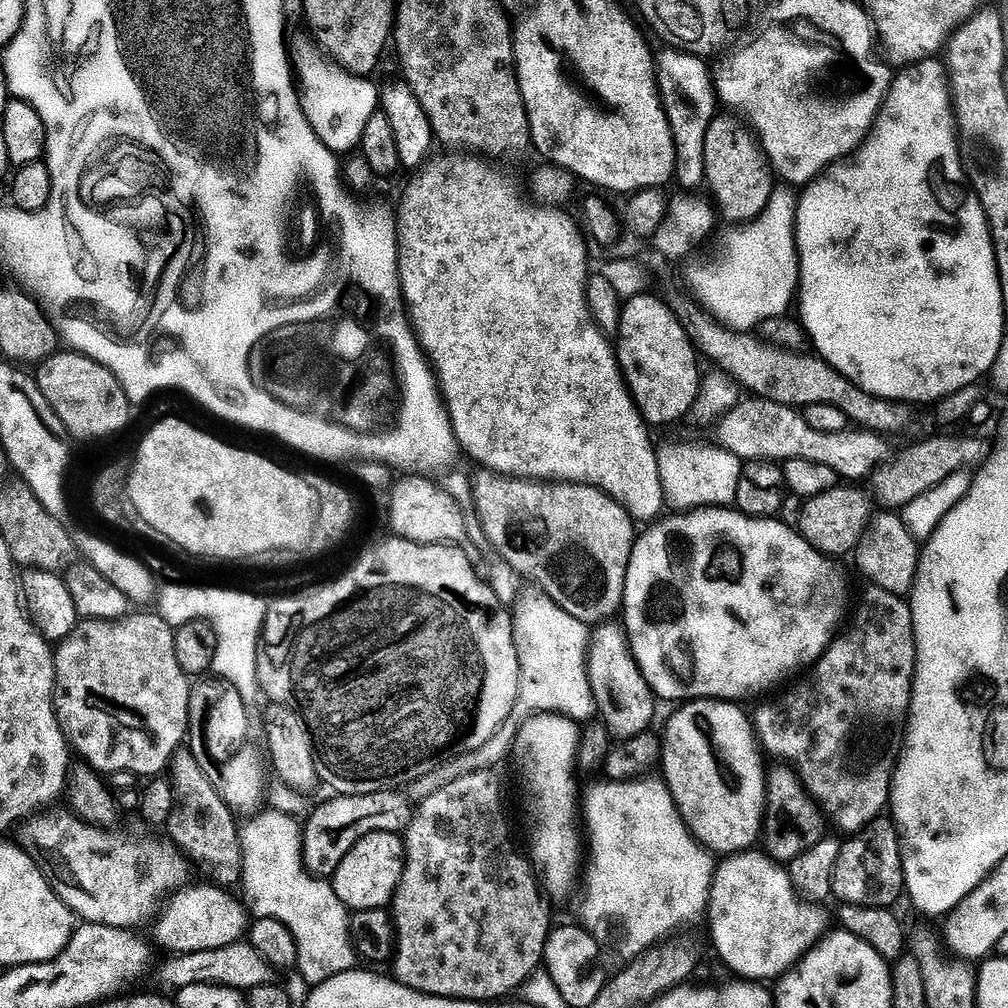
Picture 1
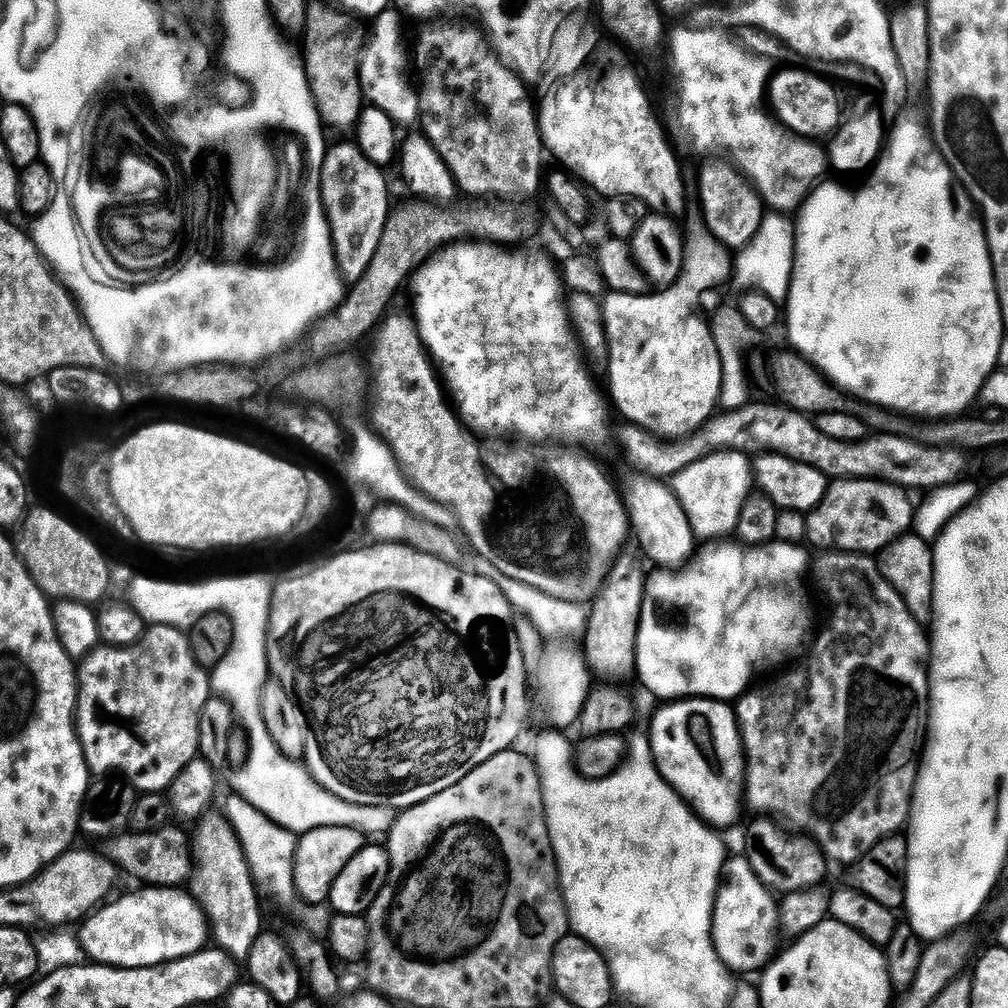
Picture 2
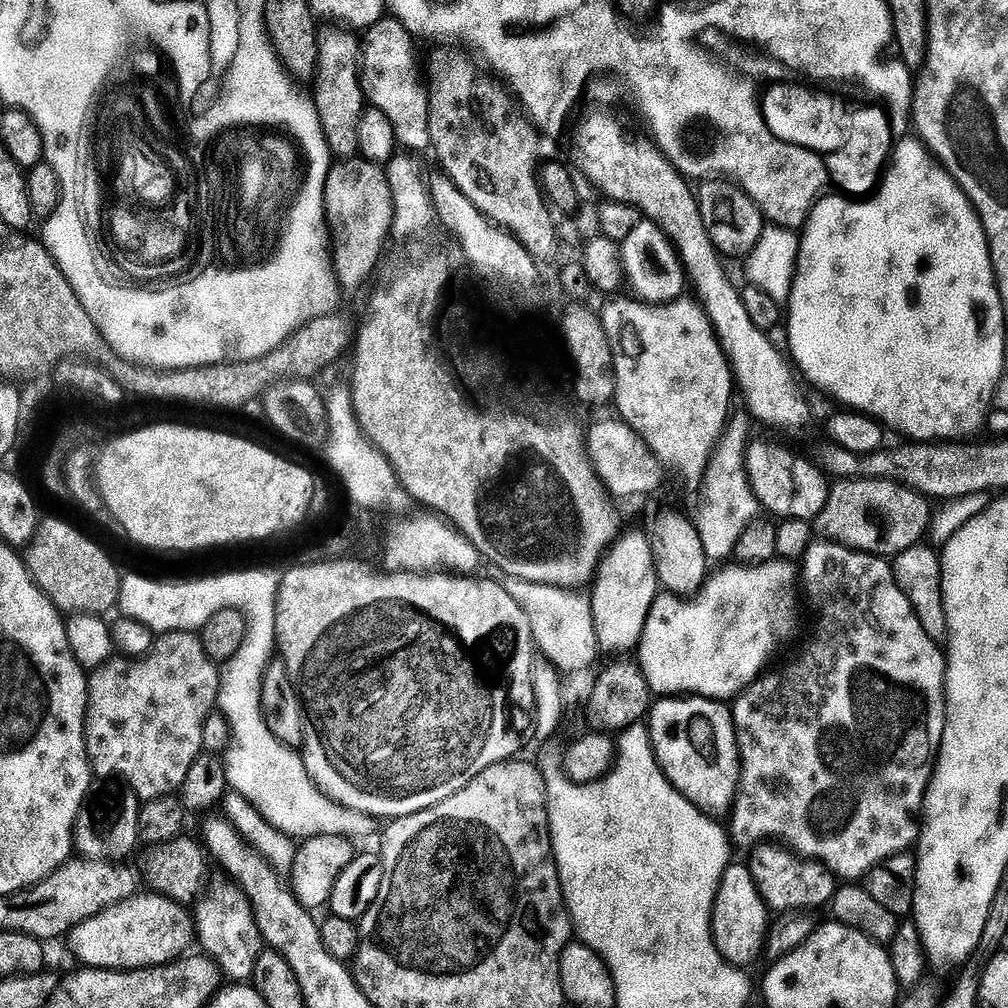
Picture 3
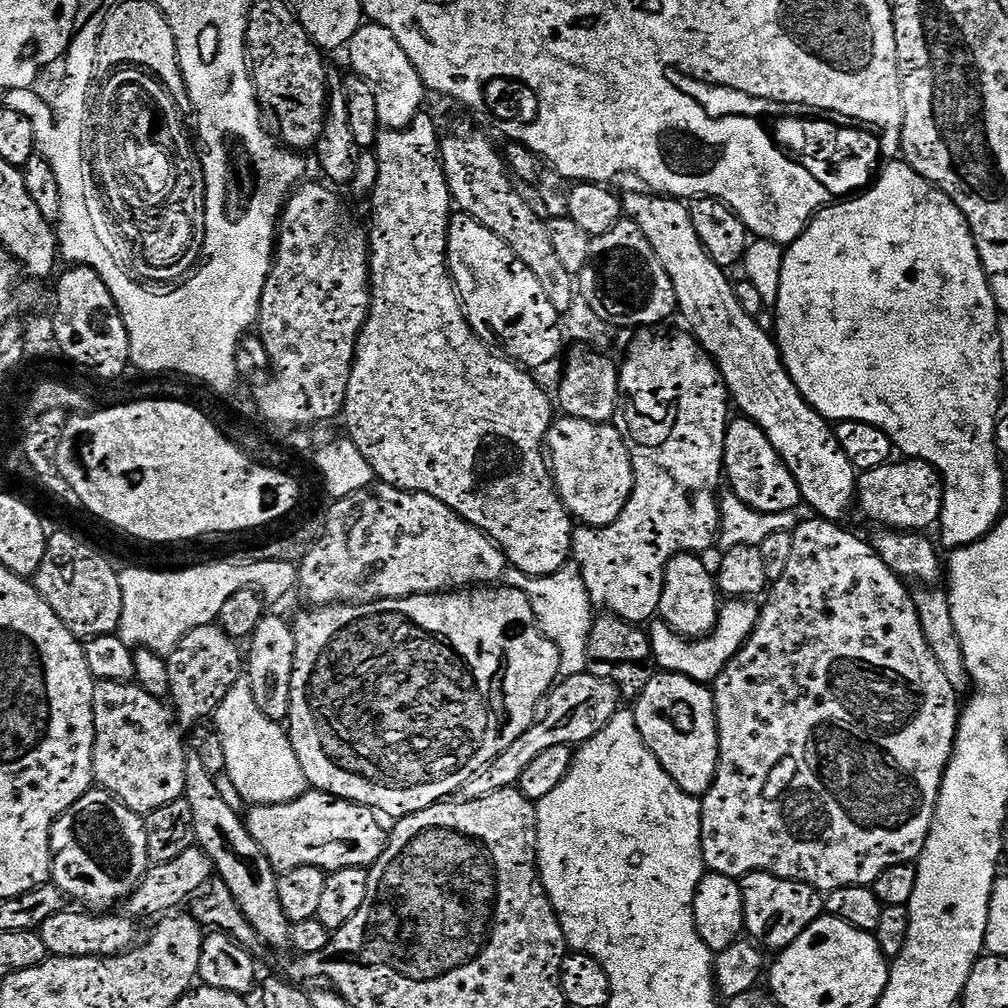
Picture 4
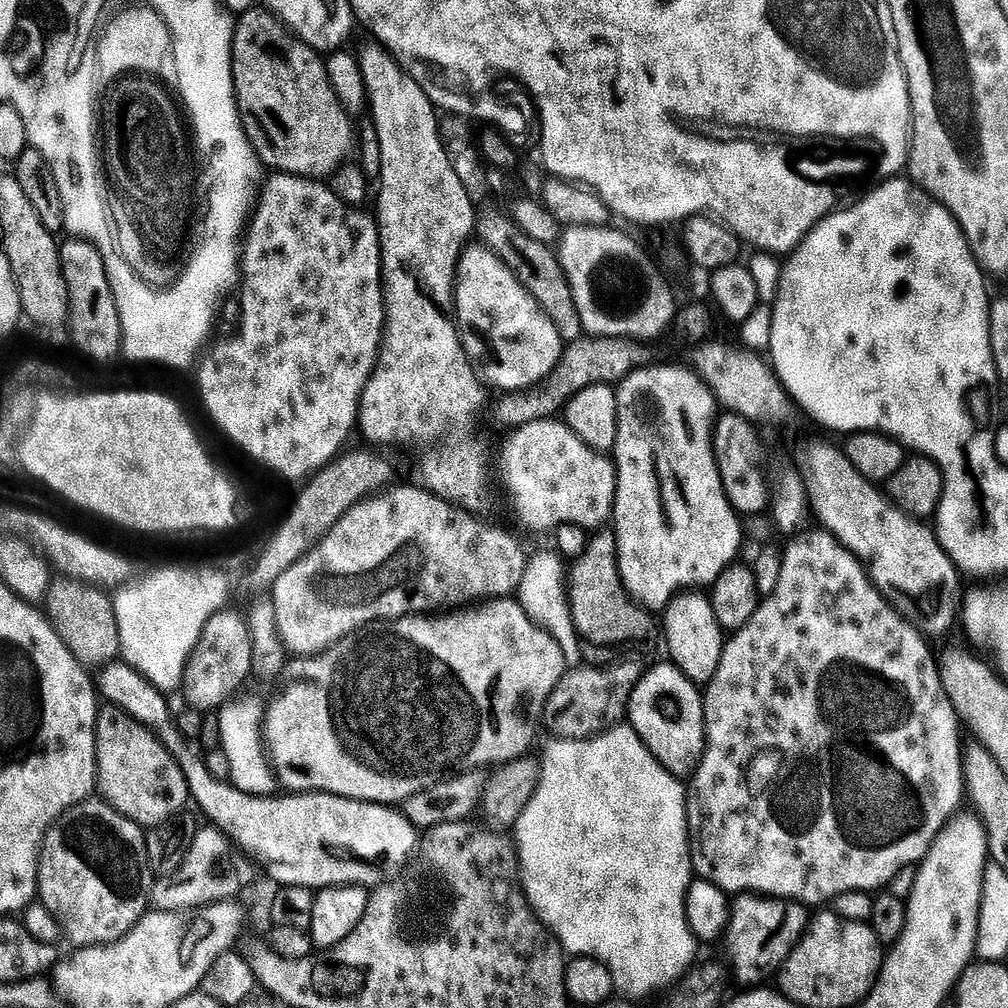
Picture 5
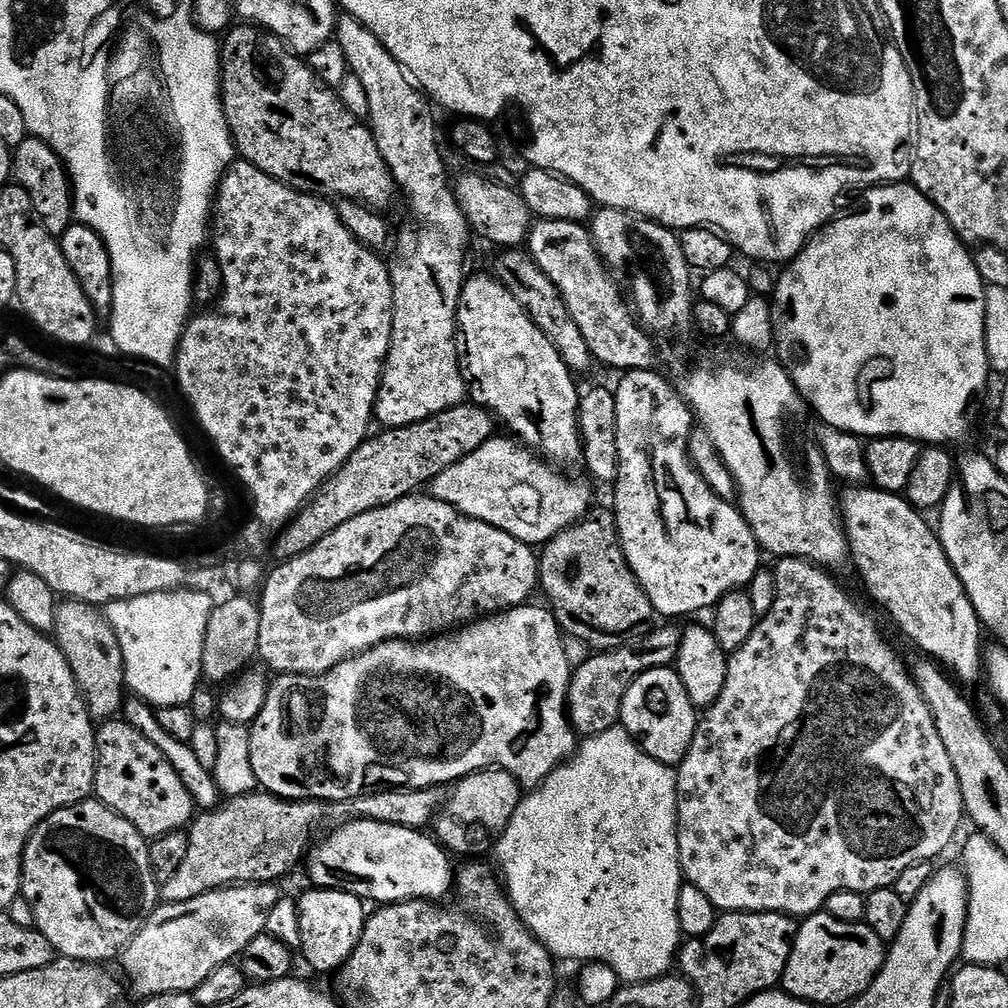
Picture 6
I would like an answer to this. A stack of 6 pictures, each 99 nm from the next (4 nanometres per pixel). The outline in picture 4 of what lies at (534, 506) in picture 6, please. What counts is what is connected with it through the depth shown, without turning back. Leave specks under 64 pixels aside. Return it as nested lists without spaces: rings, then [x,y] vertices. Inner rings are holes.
[[[573,416],[553,423],[546,439],[552,479],[565,509],[587,527],[605,528],[617,520],[633,492],[635,476],[629,443],[613,423],[579,420]]]

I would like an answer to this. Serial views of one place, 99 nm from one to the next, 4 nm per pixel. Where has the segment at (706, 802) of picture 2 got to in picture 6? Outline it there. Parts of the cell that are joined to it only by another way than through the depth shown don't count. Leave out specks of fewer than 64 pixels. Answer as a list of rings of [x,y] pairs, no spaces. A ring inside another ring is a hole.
[[[671,667],[652,668],[637,676],[626,690],[620,721],[633,740],[658,762],[678,766],[686,758],[696,736],[698,709],[690,702],[682,678]]]

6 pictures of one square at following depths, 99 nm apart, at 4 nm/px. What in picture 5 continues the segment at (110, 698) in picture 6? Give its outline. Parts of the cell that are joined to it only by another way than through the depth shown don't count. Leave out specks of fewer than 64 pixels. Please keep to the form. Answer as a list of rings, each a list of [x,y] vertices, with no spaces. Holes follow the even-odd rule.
[[[56,578],[48,588],[46,615],[54,626],[58,638],[66,642],[70,654],[79,664],[96,670],[120,656],[118,618],[113,597],[95,584],[73,578]]]

